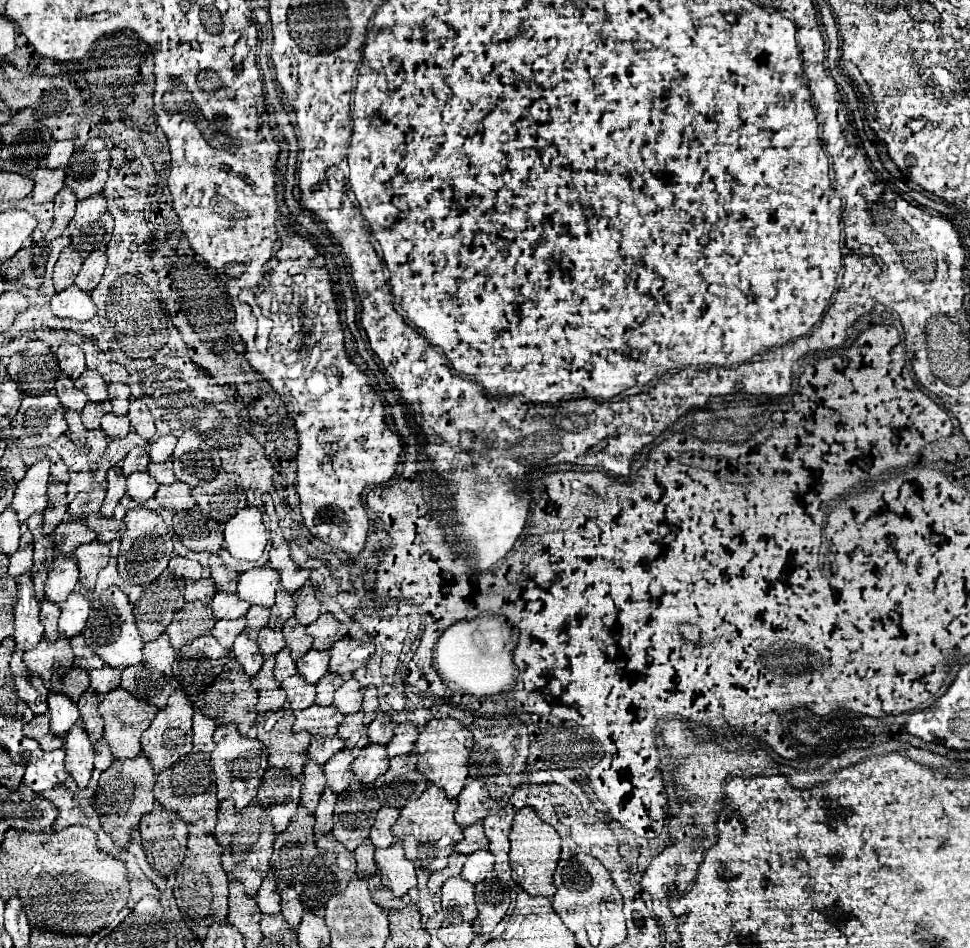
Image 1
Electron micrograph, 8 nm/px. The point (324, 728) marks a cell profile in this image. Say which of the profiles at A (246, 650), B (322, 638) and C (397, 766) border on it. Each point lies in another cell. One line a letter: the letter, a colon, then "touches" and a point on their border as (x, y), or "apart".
A: apart
B: apart
C: apart

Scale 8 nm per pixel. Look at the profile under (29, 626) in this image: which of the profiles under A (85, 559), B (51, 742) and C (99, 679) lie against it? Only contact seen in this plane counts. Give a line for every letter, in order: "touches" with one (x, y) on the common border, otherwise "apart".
A: apart
B: apart
C: apart

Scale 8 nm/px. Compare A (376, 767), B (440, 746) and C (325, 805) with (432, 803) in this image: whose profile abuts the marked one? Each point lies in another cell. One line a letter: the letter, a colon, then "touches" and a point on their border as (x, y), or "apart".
A: apart
B: touches (442, 790)
C: apart

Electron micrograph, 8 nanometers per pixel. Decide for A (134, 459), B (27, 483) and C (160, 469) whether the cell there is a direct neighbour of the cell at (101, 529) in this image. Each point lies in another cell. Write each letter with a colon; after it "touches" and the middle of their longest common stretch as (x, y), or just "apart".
A: apart
B: apart
C: apart

